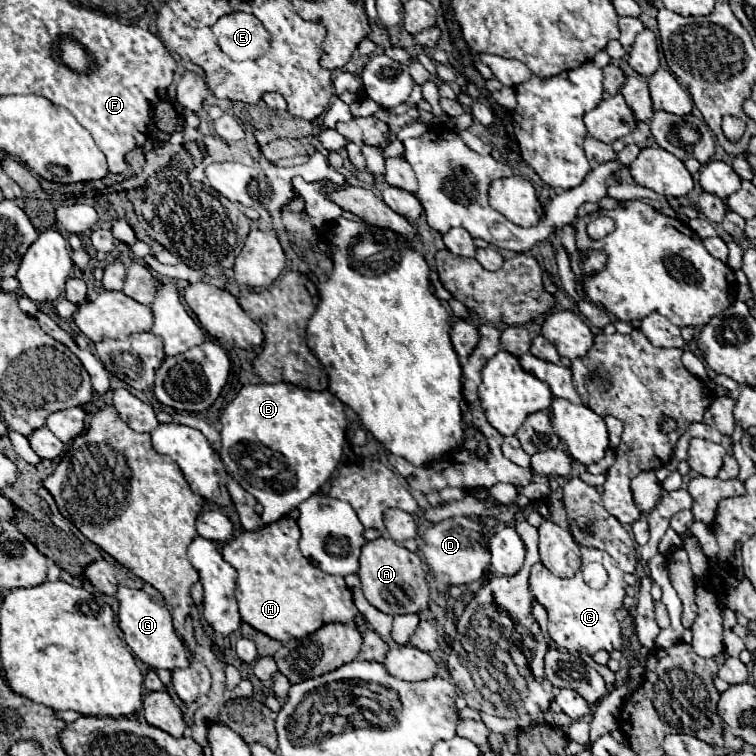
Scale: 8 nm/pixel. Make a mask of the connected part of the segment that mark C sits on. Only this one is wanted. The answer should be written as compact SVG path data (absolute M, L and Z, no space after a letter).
M581 546L581 556L583 556L583 564L589 562L601 562L609 574L607 584L601 590L593 590L585 584L583 574L577 572L573 578L561 580L557 576L553 576L541 562L537 562L531 568L531 578L529 578L529 590L533 594L533 598L545 606L547 614L549 614L549 636L551 640L559 646L565 648L569 652L579 652L579 654L589 654L593 656L599 650L605 652L613 652L613 650L621 650L623 648L623 636L621 636L621 624L615 618L615 612L623 606L623 598L625 598L625 572L619 568L619 564L607 554L601 552L597 548L587 548Z

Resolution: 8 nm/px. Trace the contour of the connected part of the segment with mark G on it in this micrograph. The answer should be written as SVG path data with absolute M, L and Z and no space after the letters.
M119 586L117 590L119 600L119 628L123 630L123 638L127 646L133 650L133 654L143 660L151 668L163 668L163 670L177 670L191 666L191 654L185 648L185 642L177 636L177 630L173 626L173 616L169 608L157 600L153 600L143 590L131 590L125 586Z

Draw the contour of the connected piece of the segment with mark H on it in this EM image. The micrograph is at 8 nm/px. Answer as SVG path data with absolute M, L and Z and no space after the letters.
M281 518L257 532L243 532L223 546L223 558L237 570L235 598L241 620L279 640L303 638L329 622L351 624L359 614L343 576L319 570L299 550L301 530L293 518Z

